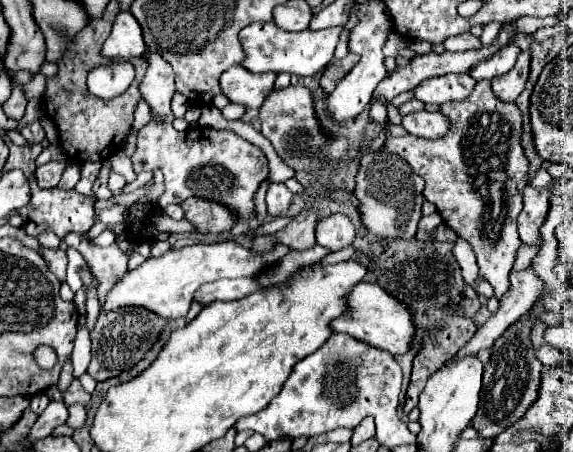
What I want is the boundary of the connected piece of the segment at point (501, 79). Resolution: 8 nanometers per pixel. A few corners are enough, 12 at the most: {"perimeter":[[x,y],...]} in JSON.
{"perimeter":[[530,50],[520,52],[510,72],[492,78],[492,90],[512,104],[530,72]]}

